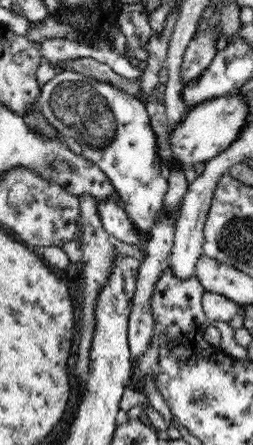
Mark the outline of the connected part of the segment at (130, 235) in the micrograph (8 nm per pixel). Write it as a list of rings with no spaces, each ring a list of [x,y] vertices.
[[[116,196],[112,198],[106,198],[102,202],[96,201],[96,213],[100,217],[105,232],[110,235],[112,239],[118,239],[118,241],[124,241],[131,245],[144,245],[145,241],[149,238],[141,238],[135,230],[133,230],[132,223],[128,219],[128,215],[124,213],[124,209],[120,207]]]

